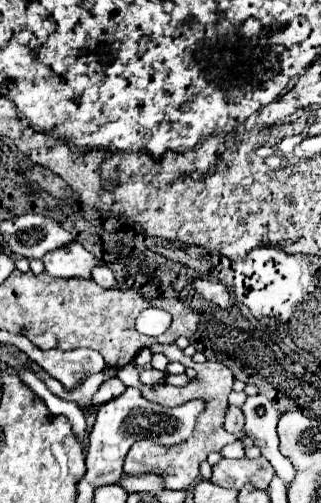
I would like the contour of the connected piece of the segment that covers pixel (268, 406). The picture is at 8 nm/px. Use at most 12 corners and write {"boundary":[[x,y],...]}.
{"boundary":[[264,395],[242,405],[244,433],[290,487],[294,467],[278,451],[280,413]]}

